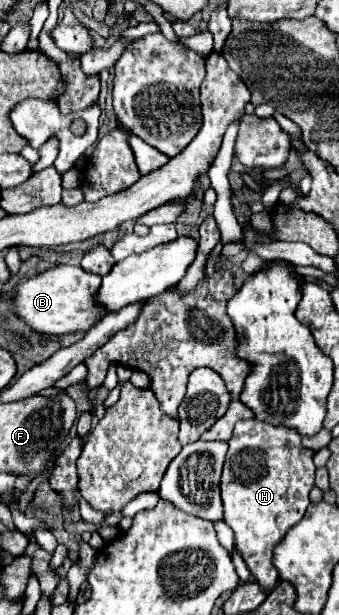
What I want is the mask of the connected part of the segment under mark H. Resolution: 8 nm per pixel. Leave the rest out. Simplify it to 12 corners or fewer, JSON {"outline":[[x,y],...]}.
{"outline":[[235,424],[225,522],[265,590],[303,518],[313,450],[295,430]]}

